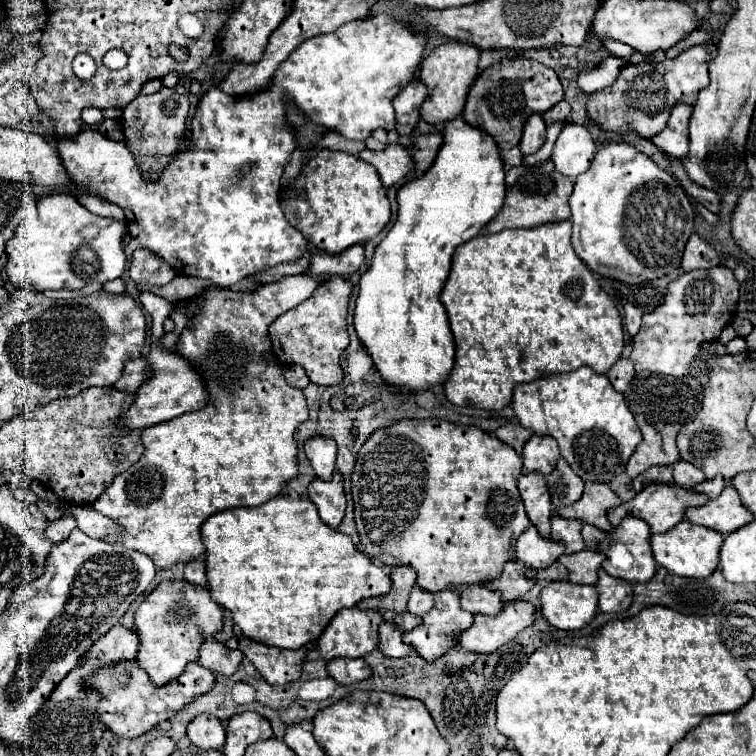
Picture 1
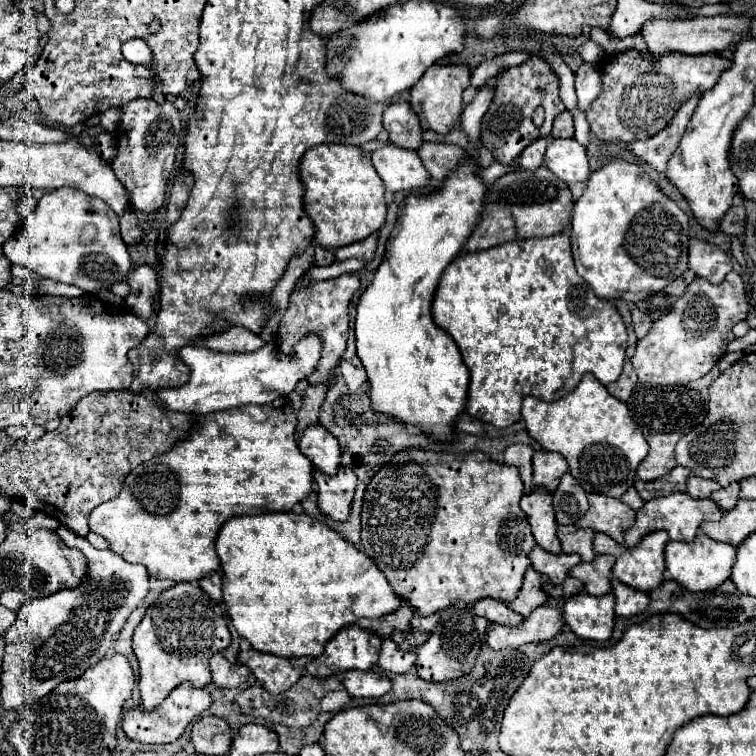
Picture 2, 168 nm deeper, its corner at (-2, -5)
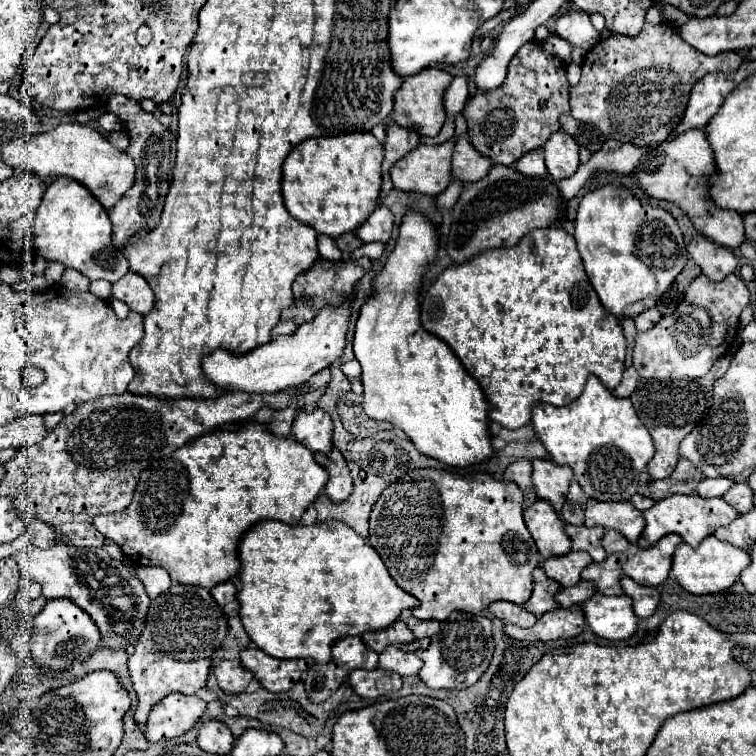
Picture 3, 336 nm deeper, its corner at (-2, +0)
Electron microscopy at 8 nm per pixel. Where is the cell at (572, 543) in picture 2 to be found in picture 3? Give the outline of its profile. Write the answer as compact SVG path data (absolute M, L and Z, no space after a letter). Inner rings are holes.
M565 524L565 532L571 536L573 550L589 552L595 562L603 562L607 558L607 552L601 546L601 538L605 534L605 528L587 528L587 526Z

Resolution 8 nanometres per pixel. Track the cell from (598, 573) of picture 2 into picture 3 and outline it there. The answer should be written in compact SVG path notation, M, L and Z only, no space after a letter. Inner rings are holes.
M611 554L605 558L605 562L593 562L591 566L587 566L581 574L583 580L591 580L597 584L601 594L609 594L609 596L619 596L623 594L623 590L619 590L619 580L623 576L623 562L625 562L625 554Z

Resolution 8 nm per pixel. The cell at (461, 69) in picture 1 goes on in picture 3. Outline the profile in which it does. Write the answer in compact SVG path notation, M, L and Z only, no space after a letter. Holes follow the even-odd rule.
M427 68L419 74L411 74L403 80L401 88L393 94L393 112L391 118L401 128L417 130L421 136L437 136L441 126L445 124L445 110L443 110L443 92L449 86L453 76L439 68Z

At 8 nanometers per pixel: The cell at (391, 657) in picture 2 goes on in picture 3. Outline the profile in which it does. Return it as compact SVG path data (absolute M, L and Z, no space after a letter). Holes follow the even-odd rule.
M389 646L381 656L379 656L379 666L383 670L397 672L399 676L415 676L419 674L423 662L413 654L413 652L403 652L397 646Z

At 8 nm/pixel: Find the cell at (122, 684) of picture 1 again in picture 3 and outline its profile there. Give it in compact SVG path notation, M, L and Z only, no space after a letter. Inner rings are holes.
M169 694L149 712L145 724L145 738L149 742L169 740L189 732L205 712L205 702L197 696Z

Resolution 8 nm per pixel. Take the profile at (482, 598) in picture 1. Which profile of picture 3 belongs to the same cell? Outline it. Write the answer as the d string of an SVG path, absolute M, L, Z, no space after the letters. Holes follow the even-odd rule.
M493 602L489 606L489 612L495 618L499 618L503 622L511 622L511 624L521 626L521 628L531 628L537 622L535 614L529 614L523 606L513 604L513 602Z

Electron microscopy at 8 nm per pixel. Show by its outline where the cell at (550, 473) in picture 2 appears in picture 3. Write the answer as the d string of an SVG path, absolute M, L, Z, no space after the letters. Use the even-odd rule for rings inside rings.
M533 460L533 488L539 500L547 500L561 514L569 484L573 480L569 466L559 466L551 460Z

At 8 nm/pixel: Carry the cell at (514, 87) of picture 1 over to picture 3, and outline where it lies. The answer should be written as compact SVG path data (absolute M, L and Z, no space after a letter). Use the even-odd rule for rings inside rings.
M527 42L521 46L507 66L505 82L491 92L475 92L463 108L473 148L491 162L505 166L517 162L523 154L541 148L547 138L561 128L561 114L569 114L567 66L563 60L547 54L539 42ZM541 96L547 102L545 108L539 106Z

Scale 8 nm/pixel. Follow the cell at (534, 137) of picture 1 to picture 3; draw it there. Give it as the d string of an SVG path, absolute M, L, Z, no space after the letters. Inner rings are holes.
M541 148L531 150L523 158L519 158L515 168L527 178L545 178L547 176L547 168L545 168L545 162L543 162L543 150Z

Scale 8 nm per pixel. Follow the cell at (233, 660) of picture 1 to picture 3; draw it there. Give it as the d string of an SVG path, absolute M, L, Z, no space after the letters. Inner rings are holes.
M219 660L215 664L215 676L225 694L241 694L253 680L253 674L233 660Z

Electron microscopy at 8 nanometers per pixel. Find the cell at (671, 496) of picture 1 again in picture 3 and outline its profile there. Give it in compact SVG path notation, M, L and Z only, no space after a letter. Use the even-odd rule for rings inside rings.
M675 494L675 496L669 496L665 500L655 502L649 510L643 512L643 516L645 516L647 526L645 526L645 530L637 542L639 548L649 548L667 534L679 534L691 548L695 548L695 546L699 546L699 542L705 536L713 534L715 528L731 524L739 516L739 512L735 508L731 508L723 498L701 498L697 494L693 494L693 496Z

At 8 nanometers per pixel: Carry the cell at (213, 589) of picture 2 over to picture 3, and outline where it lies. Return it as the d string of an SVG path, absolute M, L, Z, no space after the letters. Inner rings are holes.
M223 582L223 584L219 584L219 586L215 586L211 590L211 596L219 602L219 606L225 606L225 604L229 604L229 602L235 600L237 590L235 590L233 582Z

